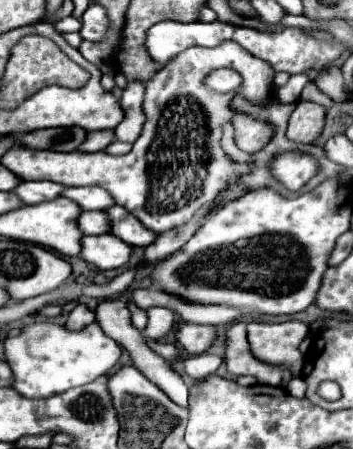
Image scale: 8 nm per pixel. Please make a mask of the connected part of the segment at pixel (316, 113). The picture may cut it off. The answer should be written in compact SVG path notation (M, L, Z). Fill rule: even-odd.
M299 100L288 121L288 139L314 143L326 125L326 109L318 103Z

